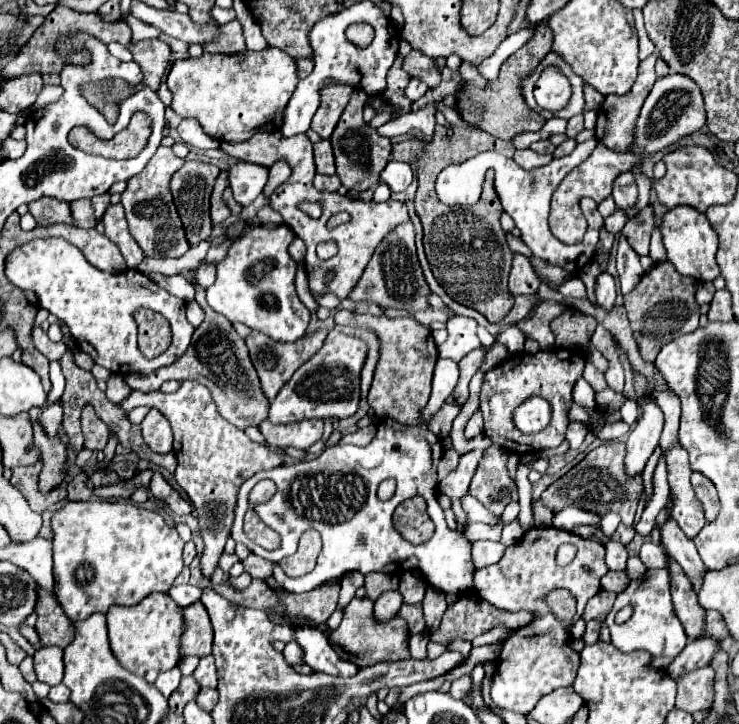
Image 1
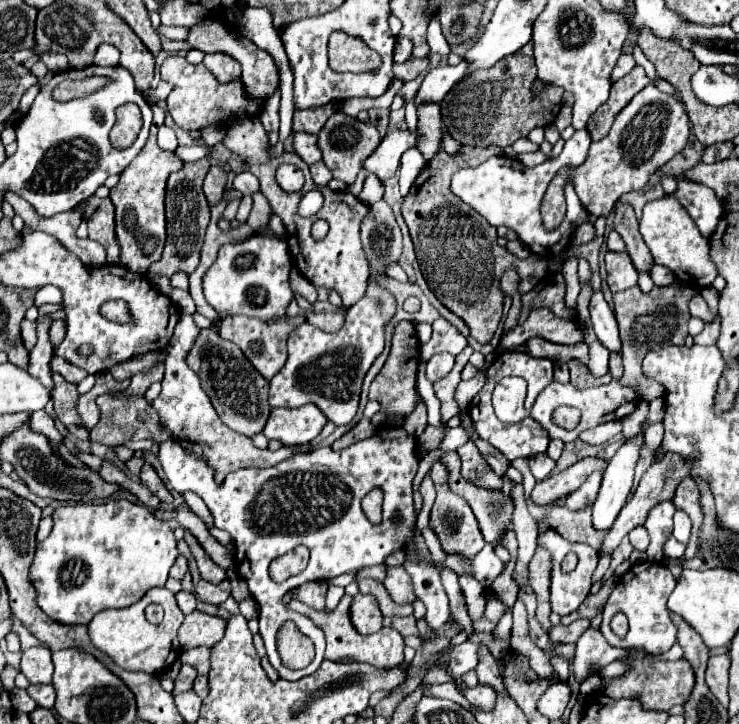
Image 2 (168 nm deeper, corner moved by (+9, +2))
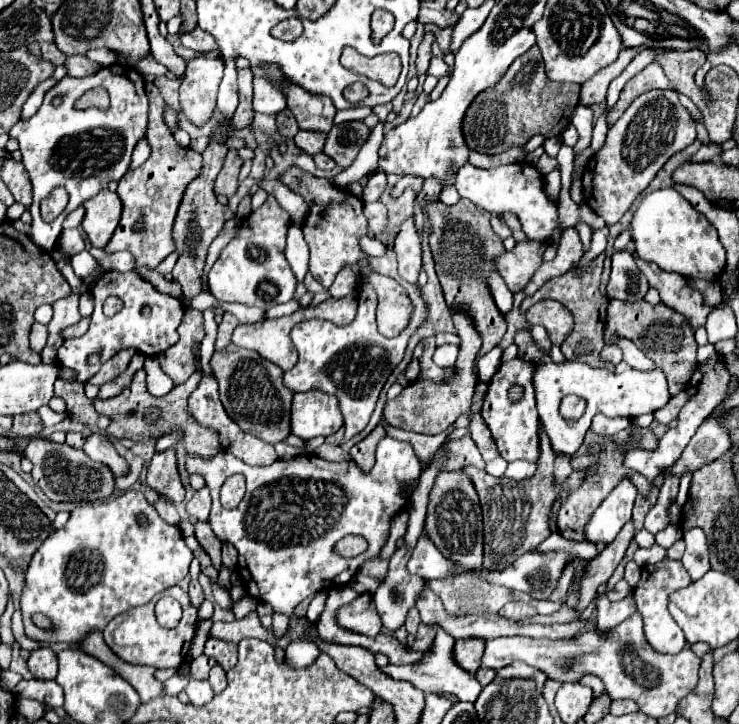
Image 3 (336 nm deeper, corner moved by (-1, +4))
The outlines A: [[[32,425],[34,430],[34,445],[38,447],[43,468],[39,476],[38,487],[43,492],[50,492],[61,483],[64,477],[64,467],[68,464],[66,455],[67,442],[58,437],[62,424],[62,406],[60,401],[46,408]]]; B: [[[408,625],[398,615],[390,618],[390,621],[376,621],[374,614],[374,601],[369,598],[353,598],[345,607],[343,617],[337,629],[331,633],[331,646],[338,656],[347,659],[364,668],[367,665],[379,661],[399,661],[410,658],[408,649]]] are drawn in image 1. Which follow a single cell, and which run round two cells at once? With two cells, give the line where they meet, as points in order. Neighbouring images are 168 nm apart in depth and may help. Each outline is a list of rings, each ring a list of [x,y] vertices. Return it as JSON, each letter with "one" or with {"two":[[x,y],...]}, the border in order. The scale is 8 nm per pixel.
{"A":{"two":[[36,422],[50,436],[57,437]]},"B":"one"}

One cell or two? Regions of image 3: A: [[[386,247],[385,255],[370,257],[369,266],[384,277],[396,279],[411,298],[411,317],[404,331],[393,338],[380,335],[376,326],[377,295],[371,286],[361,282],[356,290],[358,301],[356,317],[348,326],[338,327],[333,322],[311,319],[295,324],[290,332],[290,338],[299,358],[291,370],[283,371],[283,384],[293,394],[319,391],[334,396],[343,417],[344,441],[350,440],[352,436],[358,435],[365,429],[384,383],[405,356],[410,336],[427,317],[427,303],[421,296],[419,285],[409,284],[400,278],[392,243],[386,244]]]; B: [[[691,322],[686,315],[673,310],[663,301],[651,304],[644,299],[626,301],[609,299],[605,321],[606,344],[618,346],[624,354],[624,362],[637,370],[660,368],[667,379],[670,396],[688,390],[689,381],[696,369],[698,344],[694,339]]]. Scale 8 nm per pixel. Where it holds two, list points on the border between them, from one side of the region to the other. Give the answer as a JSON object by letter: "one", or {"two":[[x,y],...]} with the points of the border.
{"A":"one","B":{"two":[[611,342],[616,335],[629,339],[655,366]]}}

